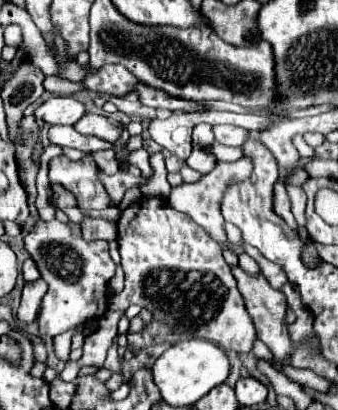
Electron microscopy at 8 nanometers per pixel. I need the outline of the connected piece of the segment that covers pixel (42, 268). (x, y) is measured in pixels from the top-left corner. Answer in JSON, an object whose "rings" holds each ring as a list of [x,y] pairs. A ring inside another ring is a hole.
{"rings":[[[39,219],[31,233],[25,235],[25,249],[29,257],[35,261],[41,279],[47,283],[47,293],[43,297],[43,313],[39,317],[39,333],[55,337],[63,331],[75,329],[79,325],[85,325],[87,321],[95,321],[103,317],[103,313],[109,309],[109,297],[107,297],[107,283],[115,275],[115,263],[109,257],[107,241],[85,241],[81,235],[81,227],[77,231],[71,231],[71,235],[51,235],[51,221]]]}

